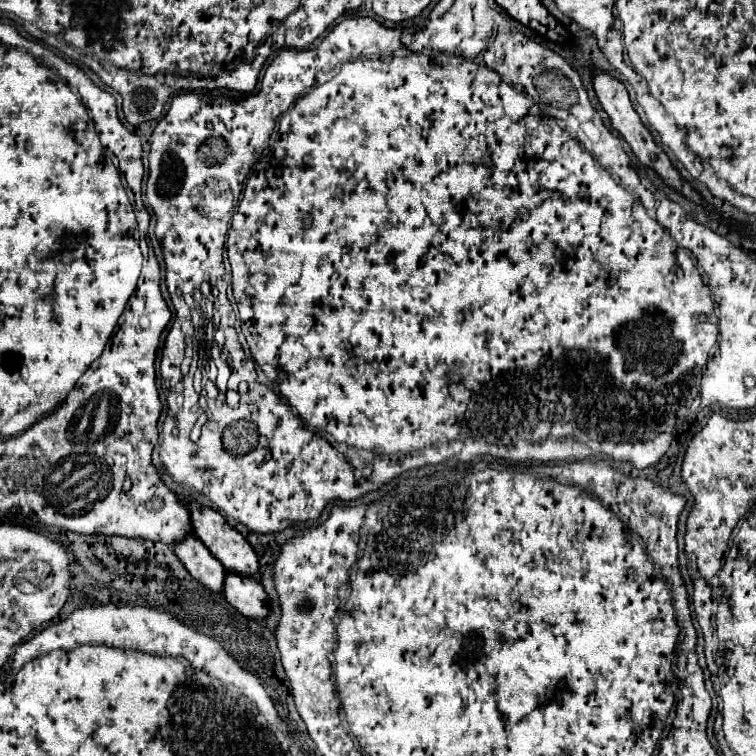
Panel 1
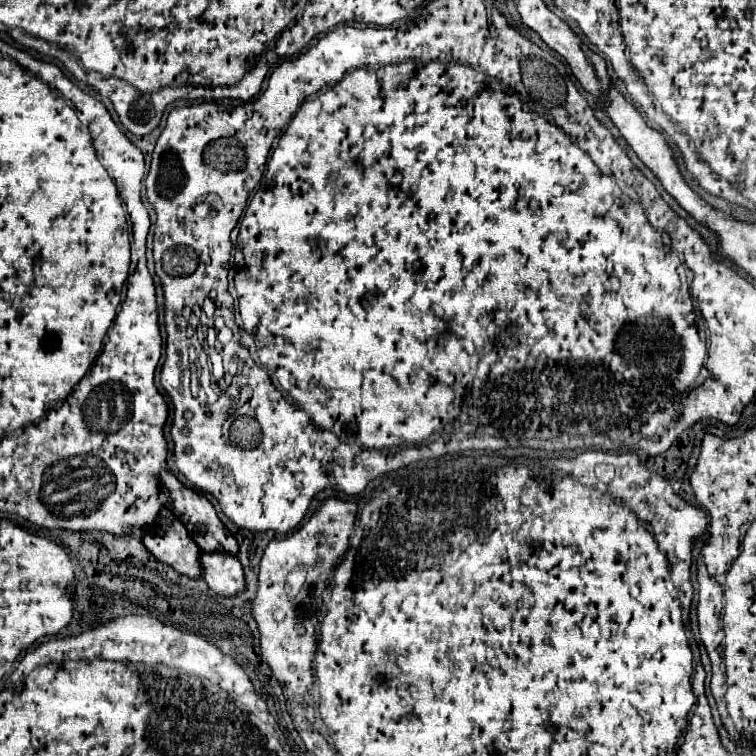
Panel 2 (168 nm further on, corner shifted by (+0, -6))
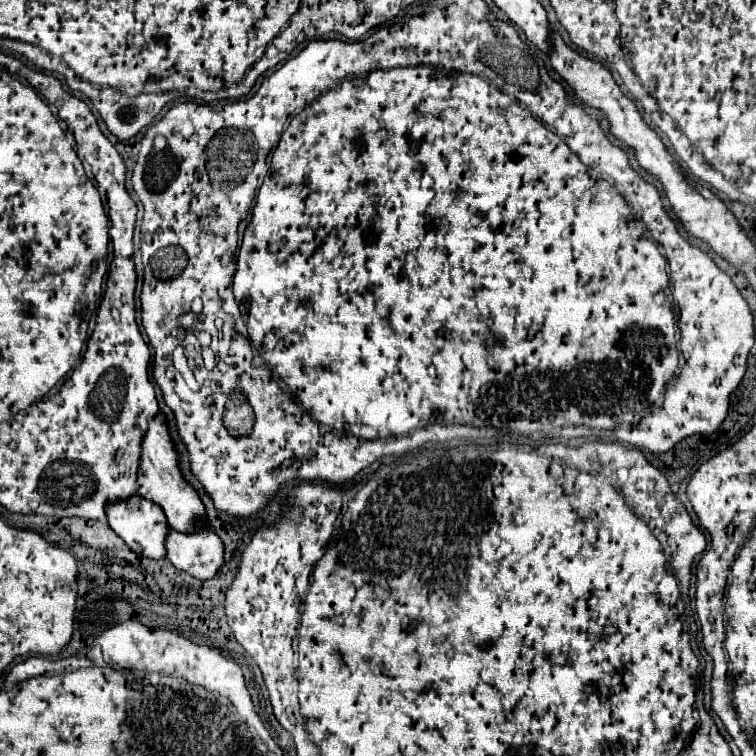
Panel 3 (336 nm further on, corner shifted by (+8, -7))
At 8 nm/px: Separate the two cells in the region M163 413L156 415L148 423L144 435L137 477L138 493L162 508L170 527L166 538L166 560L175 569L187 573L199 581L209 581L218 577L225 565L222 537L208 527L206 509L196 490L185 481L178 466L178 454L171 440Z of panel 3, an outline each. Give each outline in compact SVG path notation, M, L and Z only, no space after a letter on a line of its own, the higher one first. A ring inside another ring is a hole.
M163 413L148 423L144 435L137 477L138 493L162 508L170 529L182 533L193 533L208 525L206 509L196 490L185 481L178 466L178 454L171 440Z
M208 526L193 533L169 529L165 545L166 560L196 580L206 582L218 577L225 565L222 537Z

